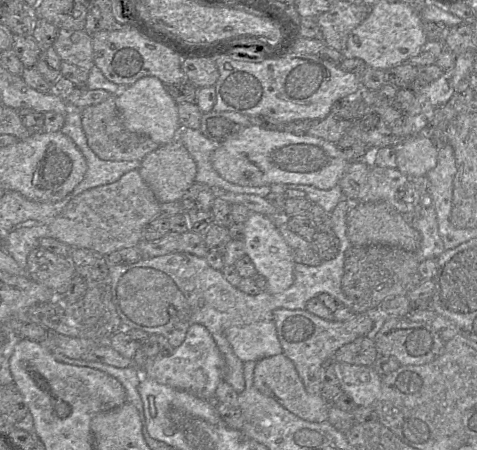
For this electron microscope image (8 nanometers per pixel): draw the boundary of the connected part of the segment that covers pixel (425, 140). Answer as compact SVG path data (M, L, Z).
M427 133L406 138L396 146L397 169L411 176L425 176L437 164L437 146Z

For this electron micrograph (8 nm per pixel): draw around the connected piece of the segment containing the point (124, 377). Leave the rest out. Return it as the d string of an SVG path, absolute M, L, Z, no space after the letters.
M53 353L53 355L54 358L60 362L76 366L95 368L116 378L125 389L126 401L137 408L144 425L143 402L138 391L138 385L142 380L141 368L134 365L126 368L118 368L101 362L69 358L60 353Z

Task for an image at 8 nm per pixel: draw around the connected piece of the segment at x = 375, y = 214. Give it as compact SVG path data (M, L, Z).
M354 202L347 214L347 237L353 246L390 245L408 252L416 252L421 244L421 234L386 202Z

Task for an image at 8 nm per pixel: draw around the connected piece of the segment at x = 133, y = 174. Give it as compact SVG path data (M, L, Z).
M131 170L111 184L91 188L74 197L51 222L49 236L67 244L71 248L89 249L107 256L122 248L138 246L142 241L144 227L158 216L159 204L160 202L142 179L139 171Z

